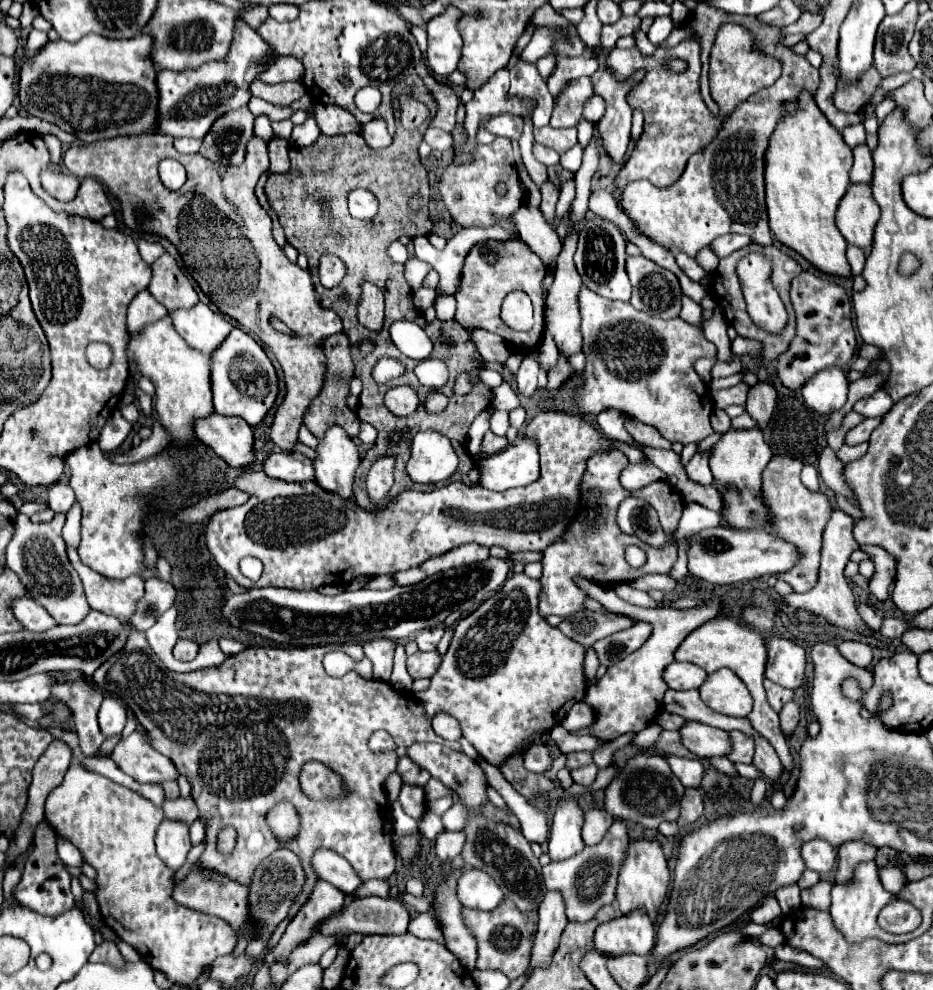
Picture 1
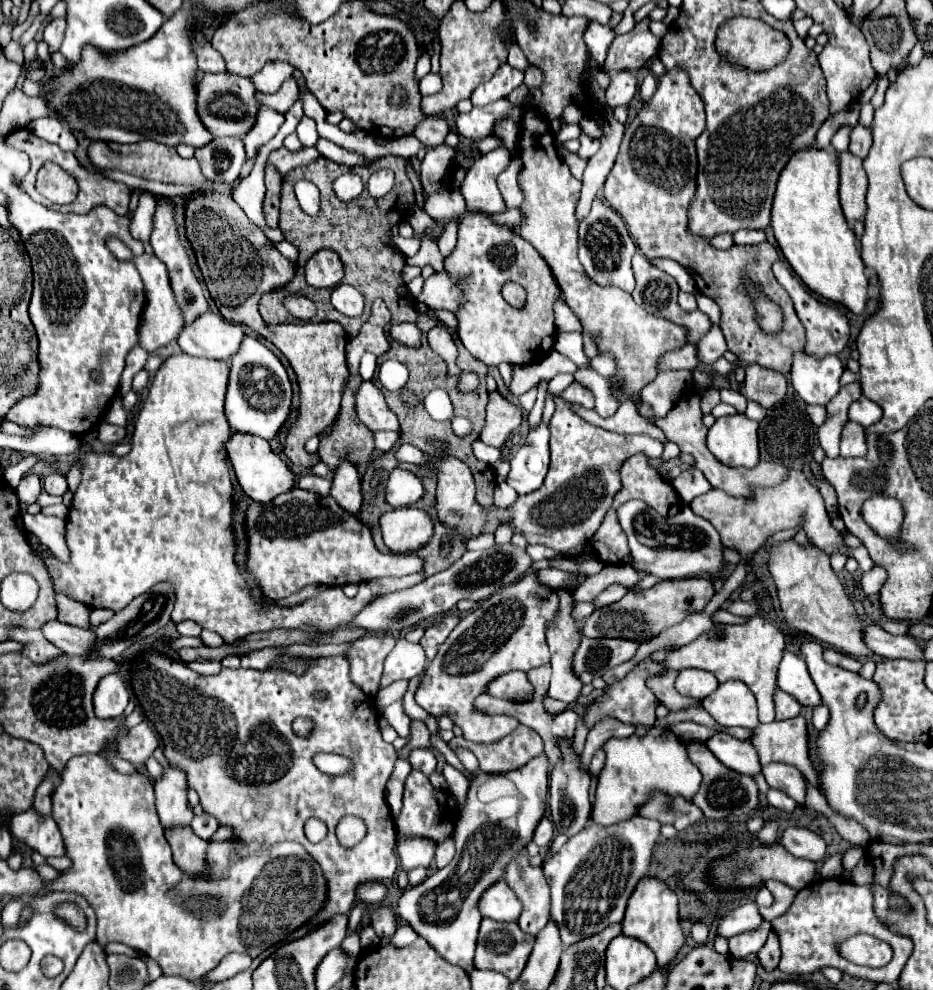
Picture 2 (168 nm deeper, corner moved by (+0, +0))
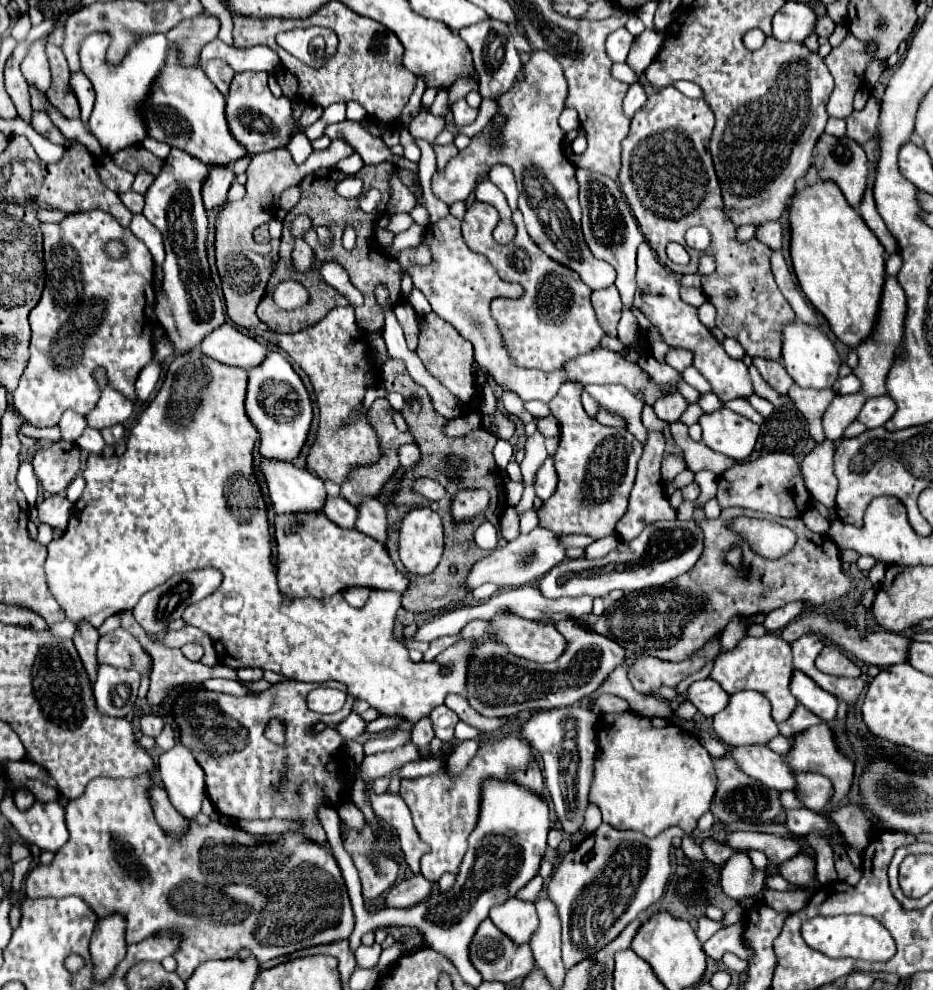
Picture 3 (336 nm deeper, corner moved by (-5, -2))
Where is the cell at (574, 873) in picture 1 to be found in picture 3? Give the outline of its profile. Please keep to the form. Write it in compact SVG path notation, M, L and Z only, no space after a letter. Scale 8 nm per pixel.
M601 824L575 850L565 854L549 880L547 894L559 910L567 970L613 942L629 922L663 896L671 874L669 850L675 836L683 836L683 830L669 828L655 838L647 838L641 832L623 832Z

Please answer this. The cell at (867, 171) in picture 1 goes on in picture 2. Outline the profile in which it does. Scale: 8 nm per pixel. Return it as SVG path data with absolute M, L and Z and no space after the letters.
M862 124L854 126L852 130L852 136L850 136L850 152L858 158L866 158L868 156L868 150L872 146L872 134L868 128L864 128Z

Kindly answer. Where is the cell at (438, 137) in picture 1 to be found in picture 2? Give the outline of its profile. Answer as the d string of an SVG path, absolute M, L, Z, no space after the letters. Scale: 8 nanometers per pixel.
M424 120L424 124L420 124L420 128L416 128L414 136L428 148L440 146L444 144L446 136L450 132L450 126L446 120Z

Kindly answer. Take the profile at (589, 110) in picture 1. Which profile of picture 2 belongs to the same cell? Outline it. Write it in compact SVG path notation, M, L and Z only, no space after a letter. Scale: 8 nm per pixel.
M616 72L610 80L610 86L606 88L606 102L610 108L626 106L634 98L636 90L638 82L632 72Z

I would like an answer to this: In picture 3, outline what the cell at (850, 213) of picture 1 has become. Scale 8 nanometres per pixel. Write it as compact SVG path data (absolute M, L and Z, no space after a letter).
M821 134L815 144L813 154L813 166L817 168L817 178L823 182L833 182L843 192L845 200L855 208L861 204L865 186L867 186L867 174L869 174L869 162L863 152L863 148L849 136L833 136L833 134Z

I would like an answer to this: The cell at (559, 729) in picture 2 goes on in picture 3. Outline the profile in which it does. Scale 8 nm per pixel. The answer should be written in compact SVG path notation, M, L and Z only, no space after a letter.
M581 704L541 710L533 714L525 724L519 726L519 734L529 740L531 748L539 754L543 762L543 776L549 788L555 812L559 816L565 836L571 836L579 830L583 814L587 808L587 794L593 778L593 760L597 752L597 716Z

